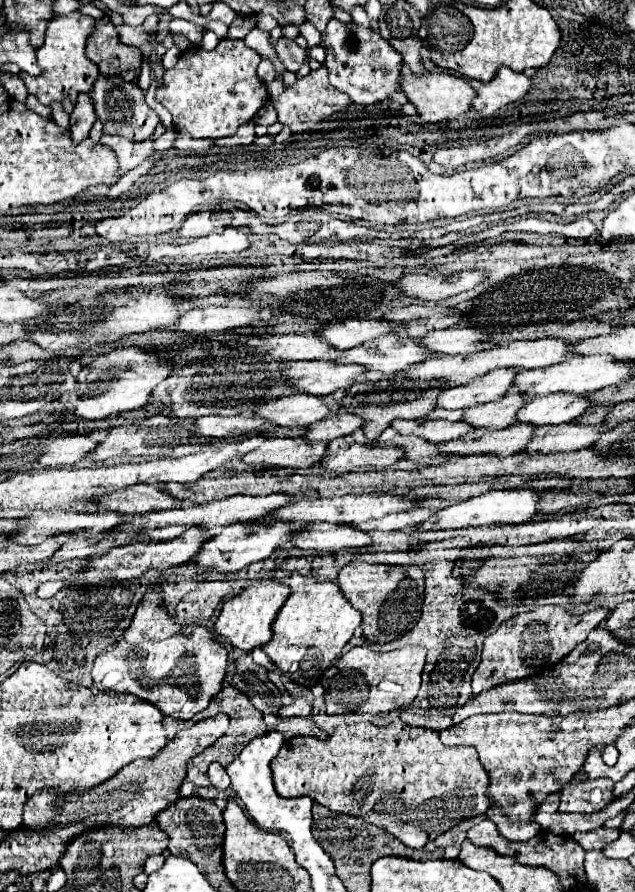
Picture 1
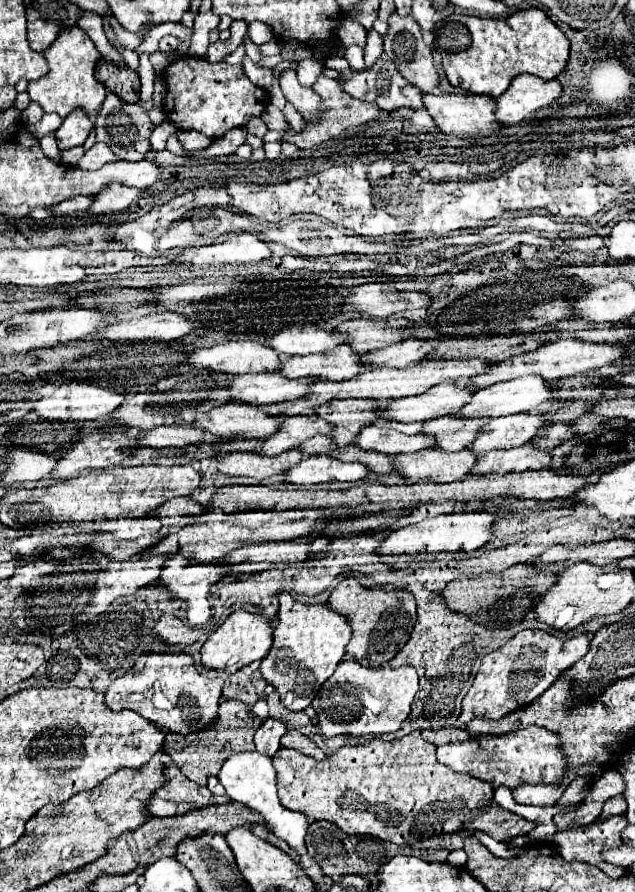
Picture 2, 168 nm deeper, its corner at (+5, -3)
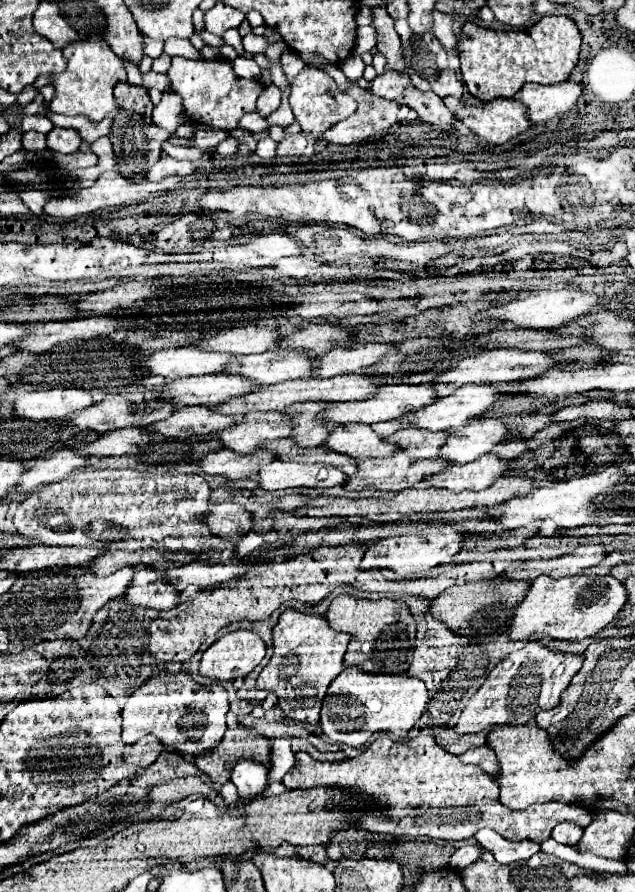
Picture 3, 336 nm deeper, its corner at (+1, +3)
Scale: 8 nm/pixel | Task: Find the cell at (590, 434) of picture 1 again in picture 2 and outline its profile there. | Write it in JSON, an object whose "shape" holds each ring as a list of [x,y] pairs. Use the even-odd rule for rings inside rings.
{"shape":[[[522,445],[512,449],[494,449],[480,457],[472,473],[486,475],[496,473],[504,475],[510,471],[524,471],[524,469],[546,469],[552,463],[552,455],[546,449],[534,445]]]}

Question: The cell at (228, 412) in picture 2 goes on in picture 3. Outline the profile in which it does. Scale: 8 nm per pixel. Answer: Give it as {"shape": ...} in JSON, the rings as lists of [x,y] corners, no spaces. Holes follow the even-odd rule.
{"shape":[[[204,405],[176,407],[176,411],[168,419],[148,425],[144,429],[144,433],[160,433],[160,435],[172,437],[172,439],[188,439],[192,435],[218,433],[224,427],[230,427],[234,423],[236,423],[234,417],[220,415],[216,411],[210,411]]]}

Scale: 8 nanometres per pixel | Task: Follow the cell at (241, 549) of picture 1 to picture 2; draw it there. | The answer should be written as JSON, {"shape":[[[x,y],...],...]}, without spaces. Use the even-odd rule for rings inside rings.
{"shape":[[[176,553],[162,565],[162,575],[160,575],[158,583],[168,587],[174,593],[174,597],[186,601],[186,617],[188,617],[190,625],[204,625],[210,617],[208,593],[210,593],[212,585],[216,585],[226,575],[226,571],[230,567],[232,565],[228,565],[228,563],[196,563],[194,559],[186,559],[186,557],[182,557],[182,553]]]}

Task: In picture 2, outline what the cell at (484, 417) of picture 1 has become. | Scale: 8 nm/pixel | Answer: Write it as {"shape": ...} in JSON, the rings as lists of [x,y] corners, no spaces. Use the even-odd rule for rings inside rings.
{"shape":[[[444,415],[426,423],[422,433],[436,437],[436,447],[444,451],[458,451],[472,443],[472,437],[480,431],[488,419],[470,419],[470,417],[452,417]]]}

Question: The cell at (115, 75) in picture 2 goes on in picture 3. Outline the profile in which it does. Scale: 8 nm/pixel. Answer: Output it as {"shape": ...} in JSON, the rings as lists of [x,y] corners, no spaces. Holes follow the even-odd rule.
{"shape":[[[118,83],[114,87],[114,97],[118,101],[118,105],[130,113],[138,113],[144,119],[148,119],[148,123],[152,123],[152,101],[148,97],[148,89],[144,87],[136,87],[130,83]]]}

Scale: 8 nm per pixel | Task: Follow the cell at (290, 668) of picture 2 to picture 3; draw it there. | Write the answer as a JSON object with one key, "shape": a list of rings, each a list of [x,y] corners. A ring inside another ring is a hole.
{"shape":[[[288,609],[280,615],[280,621],[272,631],[274,655],[262,669],[256,687],[272,691],[278,697],[278,707],[282,709],[286,719],[318,725],[326,689],[332,679],[336,679],[336,675],[340,675],[340,671],[344,669],[342,657],[346,653],[348,641],[350,637],[346,633],[334,631],[324,617],[304,615]]]}

